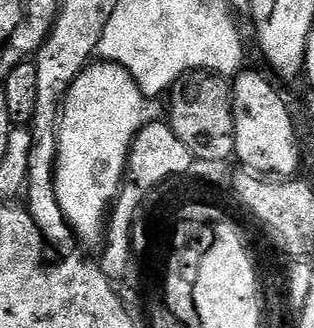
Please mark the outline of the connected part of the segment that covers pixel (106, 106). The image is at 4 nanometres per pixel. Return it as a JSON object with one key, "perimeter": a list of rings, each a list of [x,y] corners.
{"perimeter":[[[96,61],[88,64],[79,73],[77,80],[65,96],[59,116],[59,151],[55,165],[55,182],[61,212],[65,212],[67,223],[83,242],[102,243],[105,227],[109,222],[107,209],[116,205],[117,199],[129,174],[131,142],[139,135],[139,129],[147,125],[149,99],[130,72],[116,62]]]}

